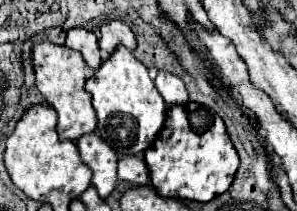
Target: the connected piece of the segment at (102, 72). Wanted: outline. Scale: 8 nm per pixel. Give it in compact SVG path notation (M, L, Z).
M115 47L115 51L99 65L97 71L87 79L85 91L93 97L93 109L97 113L97 129L95 133L119 155L119 179L129 181L133 185L147 185L149 183L149 169L141 155L153 139L157 139L167 105L161 99L159 91L155 89L153 79L147 73L147 67L133 57L127 47Z

